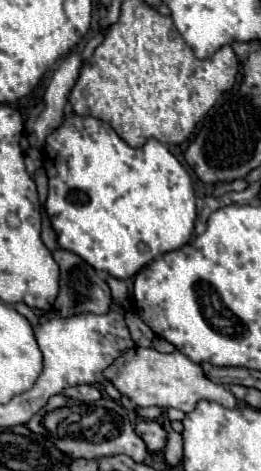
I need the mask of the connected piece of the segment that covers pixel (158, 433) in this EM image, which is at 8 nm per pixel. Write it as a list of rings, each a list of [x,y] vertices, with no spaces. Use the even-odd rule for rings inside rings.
[[[140,419],[140,421],[136,423],[136,433],[142,437],[142,441],[146,441],[148,453],[156,455],[156,453],[164,451],[168,433],[164,431],[164,427],[162,427],[160,423],[150,421],[150,419]]]

